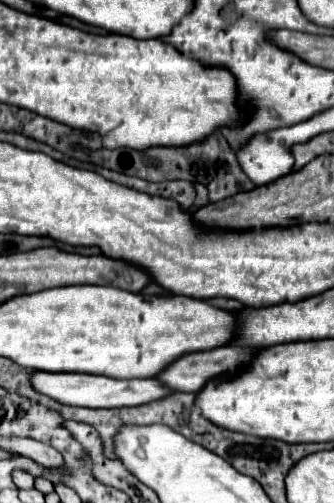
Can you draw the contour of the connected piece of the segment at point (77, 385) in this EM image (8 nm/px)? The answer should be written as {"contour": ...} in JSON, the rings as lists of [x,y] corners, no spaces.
{"contour":[[[35,371],[31,375],[31,385],[37,393],[47,395],[63,405],[91,407],[91,409],[111,409],[111,407],[131,407],[143,405],[169,395],[171,391],[163,387],[157,379],[111,379],[103,375],[83,375],[83,373],[47,373]]]}

